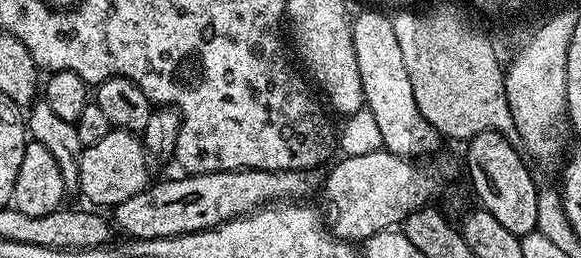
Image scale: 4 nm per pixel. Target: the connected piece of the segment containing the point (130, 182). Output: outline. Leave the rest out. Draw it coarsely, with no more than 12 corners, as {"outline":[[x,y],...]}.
{"outline":[[139,134],[83,148],[78,189],[113,207],[151,184]]}

